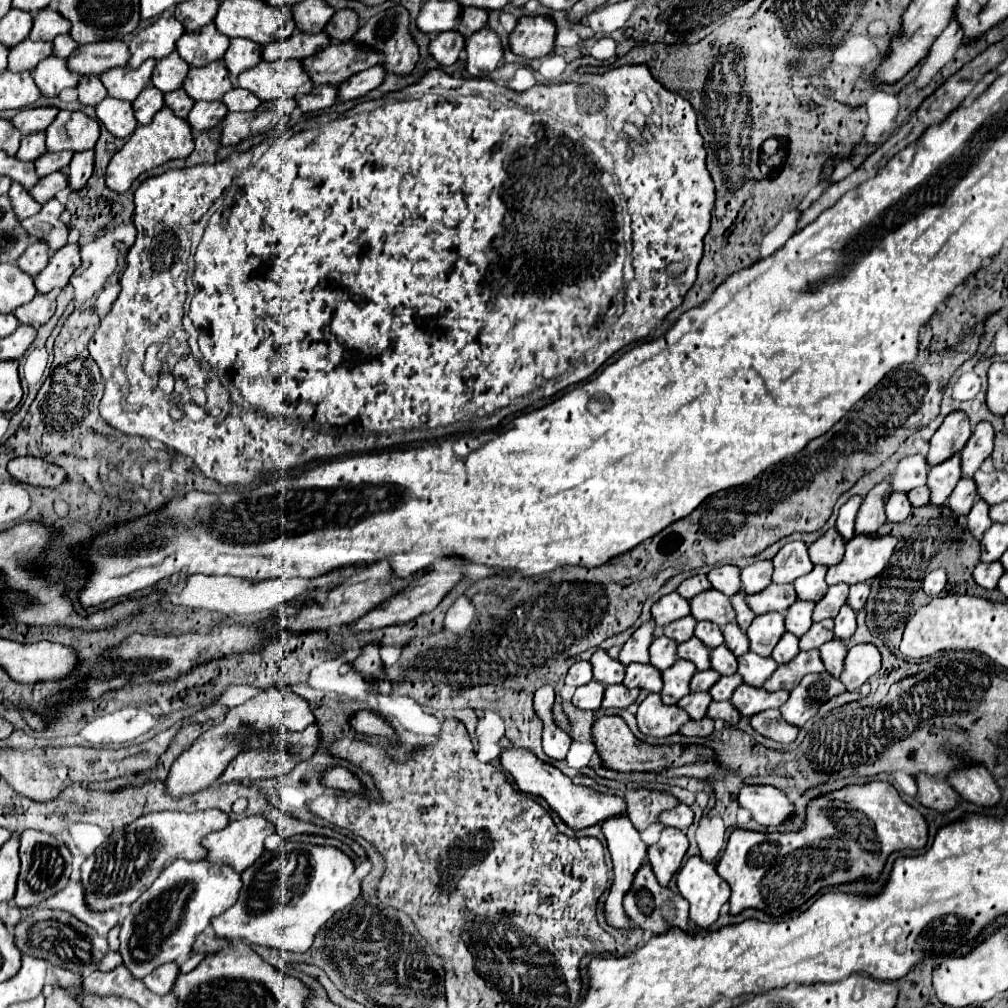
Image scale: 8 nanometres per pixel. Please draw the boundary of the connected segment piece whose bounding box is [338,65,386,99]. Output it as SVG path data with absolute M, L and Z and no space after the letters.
M374 65L372 69L364 69L360 73L356 73L356 77L350 77L348 81L344 81L344 85L340 85L338 89L338 97L340 99L358 99L362 95L366 95L368 91L376 89L382 79L384 79L384 69L380 69L380 65Z

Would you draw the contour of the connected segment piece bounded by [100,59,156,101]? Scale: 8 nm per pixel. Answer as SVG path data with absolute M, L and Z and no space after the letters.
M156 59L144 61L140 67L116 67L108 73L100 75L100 81L104 83L110 97L134 101L138 93L152 81L152 69L156 67Z

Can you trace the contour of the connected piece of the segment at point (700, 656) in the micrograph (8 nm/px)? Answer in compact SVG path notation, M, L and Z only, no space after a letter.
M690 637L684 645L678 645L678 657L692 661L698 671L710 669L710 649L698 637Z

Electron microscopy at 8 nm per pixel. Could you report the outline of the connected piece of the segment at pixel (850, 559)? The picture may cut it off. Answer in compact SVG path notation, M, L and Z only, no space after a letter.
M872 535L872 537L852 537L846 543L846 553L840 565L828 569L826 583L862 583L876 577L888 563L898 539L892 535Z

